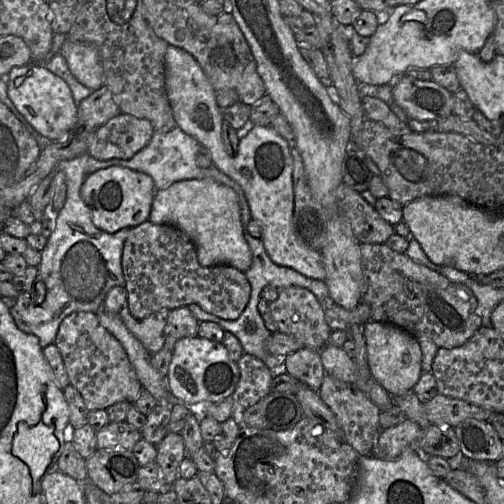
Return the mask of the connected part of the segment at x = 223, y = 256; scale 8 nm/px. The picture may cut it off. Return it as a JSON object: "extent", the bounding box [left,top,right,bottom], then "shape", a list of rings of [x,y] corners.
{"extent":[149,178,252,272],"shape":[[[211,178],[181,180],[166,189],[156,190],[149,221],[170,224],[184,232],[194,243],[201,266],[230,265],[246,272],[252,264],[252,252],[241,223],[235,191]]]}

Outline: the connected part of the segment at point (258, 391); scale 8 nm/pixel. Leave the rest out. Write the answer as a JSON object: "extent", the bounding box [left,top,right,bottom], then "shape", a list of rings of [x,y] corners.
{"extent":[231,353,272,426],"shape":[[[244,353],[236,363],[239,381],[231,397],[234,402],[234,418],[240,426],[244,409],[271,393],[272,373],[264,362],[250,354]]]}

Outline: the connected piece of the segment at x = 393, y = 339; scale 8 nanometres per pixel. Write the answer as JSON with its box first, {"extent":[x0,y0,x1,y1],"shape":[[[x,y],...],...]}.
{"extent":[363,321,422,398],"shape":[[[368,321],[363,325],[368,365],[374,380],[393,398],[413,390],[422,372],[422,352],[417,339],[404,330],[387,323]]]}

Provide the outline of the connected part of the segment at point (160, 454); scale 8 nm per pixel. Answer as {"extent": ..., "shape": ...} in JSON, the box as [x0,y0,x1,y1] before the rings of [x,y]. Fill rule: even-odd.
{"extent":[155,433,185,486],"shape":[[[167,433],[156,446],[155,463],[161,468],[167,486],[181,478],[178,467],[185,458],[185,447],[180,433]]]}

